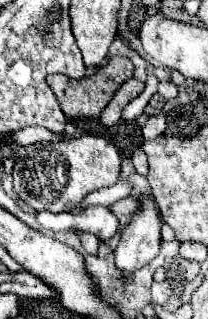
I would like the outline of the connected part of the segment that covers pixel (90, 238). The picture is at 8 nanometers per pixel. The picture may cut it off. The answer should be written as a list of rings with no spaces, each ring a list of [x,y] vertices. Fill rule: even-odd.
[[[73,230],[73,232],[79,236],[79,240],[81,240],[81,244],[83,244],[85,252],[87,252],[87,254],[91,254],[91,256],[95,256],[95,254],[97,254],[99,240],[97,240],[93,234],[87,234],[87,232],[79,232],[79,230]]]

